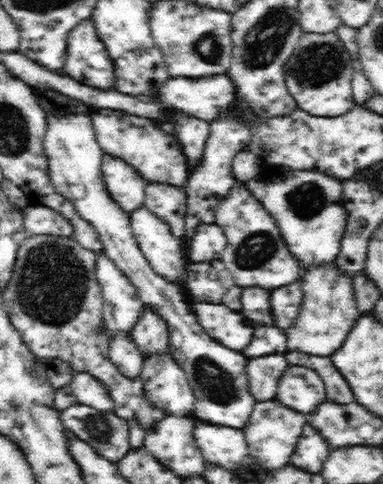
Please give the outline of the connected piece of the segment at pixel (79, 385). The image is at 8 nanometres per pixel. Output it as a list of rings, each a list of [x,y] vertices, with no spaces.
[[[83,371],[75,372],[70,384],[72,394],[77,398],[78,403],[90,406],[94,410],[115,412],[115,403],[107,388],[89,373]]]

